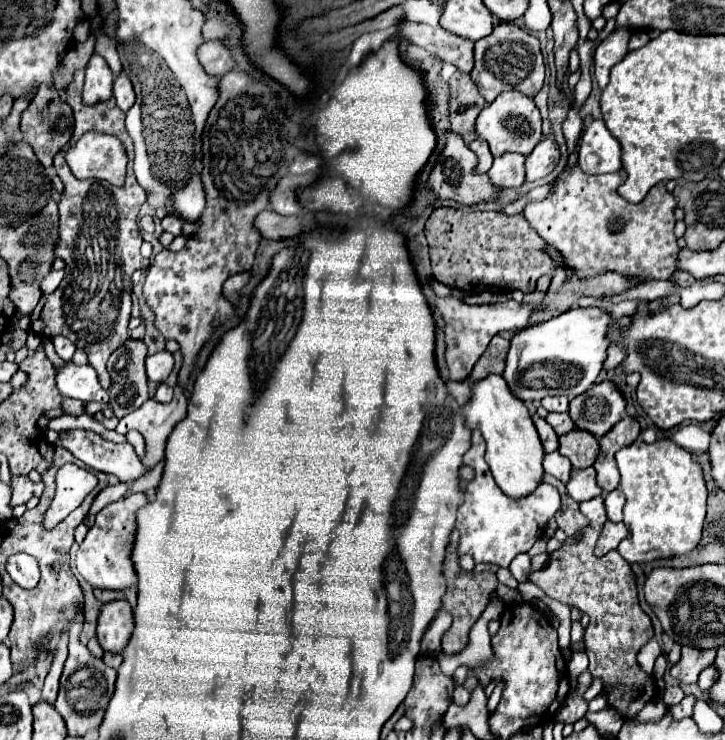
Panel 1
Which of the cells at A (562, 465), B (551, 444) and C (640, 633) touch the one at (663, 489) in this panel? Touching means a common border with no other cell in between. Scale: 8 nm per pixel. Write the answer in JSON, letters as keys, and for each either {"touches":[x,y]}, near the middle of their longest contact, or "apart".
{"A":"apart","B":"apart","C":{"touches":[622,557]}}

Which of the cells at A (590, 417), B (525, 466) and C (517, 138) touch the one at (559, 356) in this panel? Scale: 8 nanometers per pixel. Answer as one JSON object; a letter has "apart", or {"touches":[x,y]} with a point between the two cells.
{"A":{"touches":[582,392]},"B":{"touches":[510,390]},"C":"apart"}

